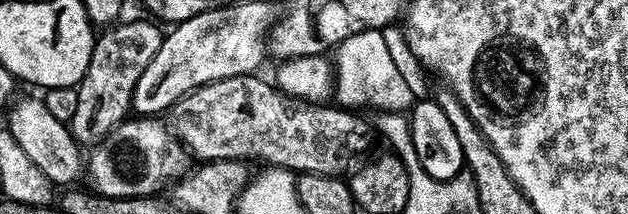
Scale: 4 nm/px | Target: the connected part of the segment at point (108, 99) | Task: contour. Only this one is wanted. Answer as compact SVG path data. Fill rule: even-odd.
M135 18L132 22L123 21L116 21L96 37L89 68L79 81L77 113L73 115L69 125L71 135L80 144L102 142L118 122L128 117L133 88L137 88L141 72L149 68L149 60L153 60L157 48L161 48L163 43L164 31L159 31L160 27L154 21L146 22L143 18Z

